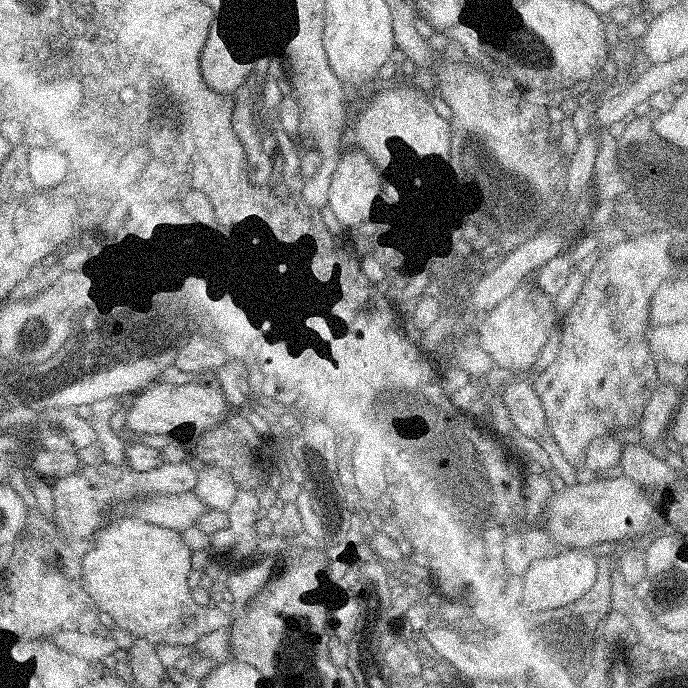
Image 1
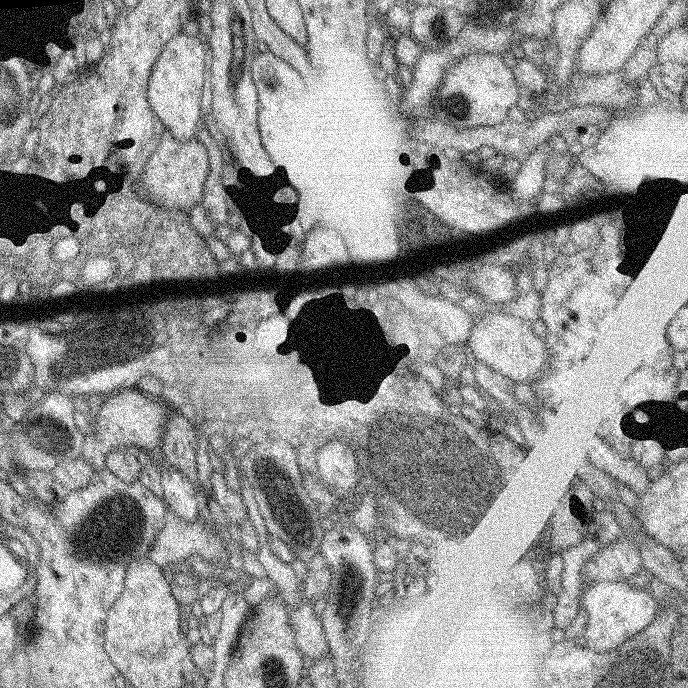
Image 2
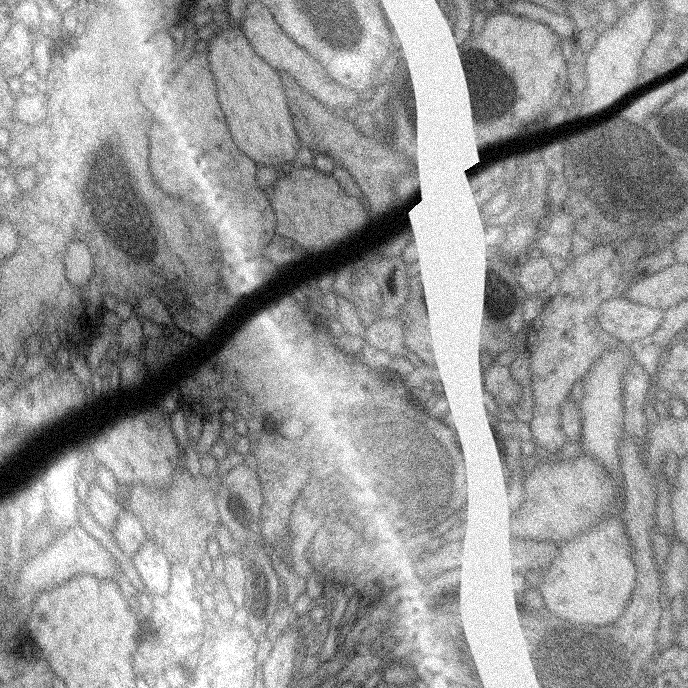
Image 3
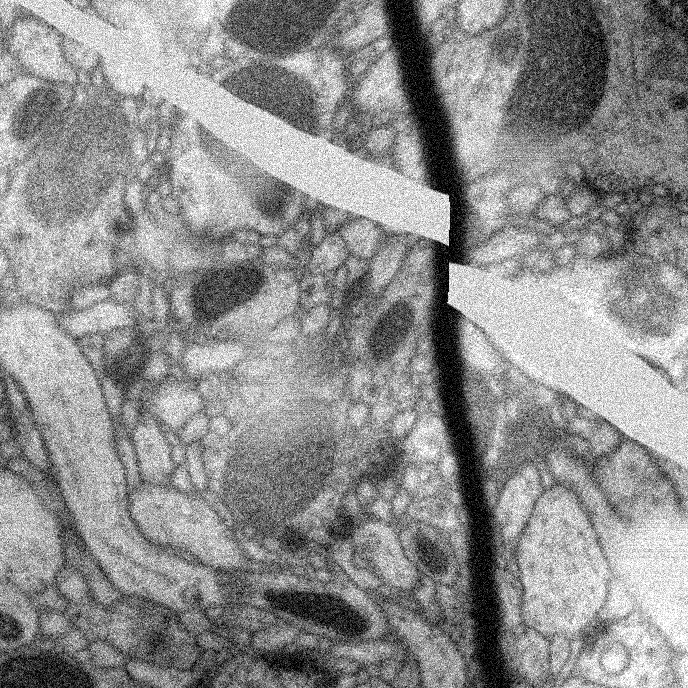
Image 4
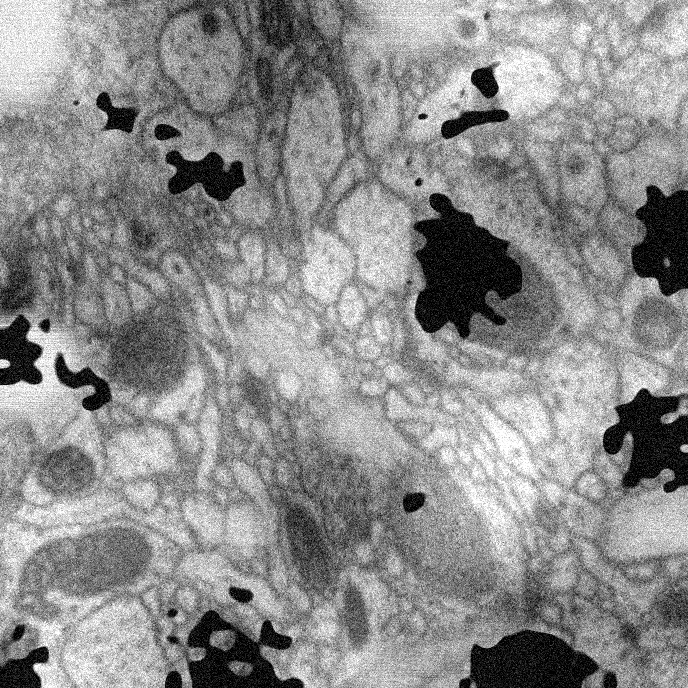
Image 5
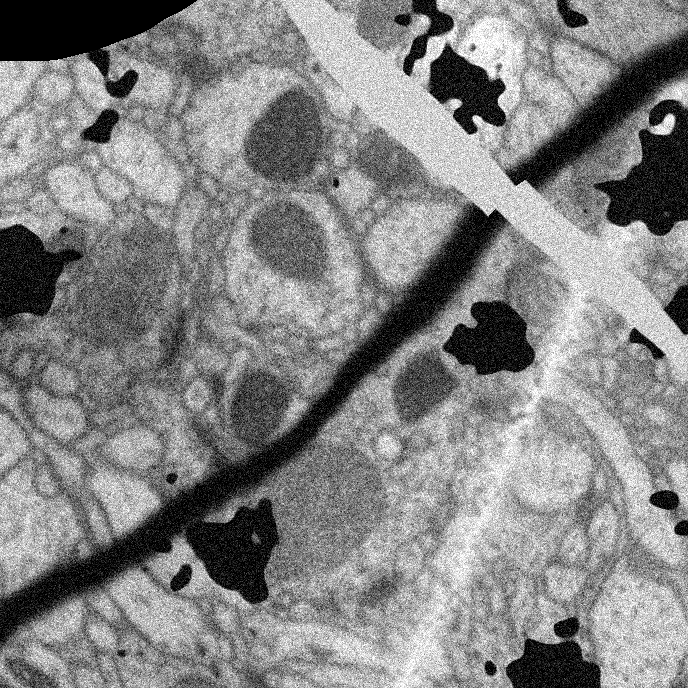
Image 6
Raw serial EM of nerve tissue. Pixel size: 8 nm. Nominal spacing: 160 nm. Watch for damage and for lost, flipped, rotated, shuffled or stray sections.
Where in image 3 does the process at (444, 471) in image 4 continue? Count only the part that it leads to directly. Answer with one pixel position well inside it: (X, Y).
(180, 524)

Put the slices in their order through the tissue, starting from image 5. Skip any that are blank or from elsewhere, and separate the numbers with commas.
5, 2, 1, 3, 6, 4

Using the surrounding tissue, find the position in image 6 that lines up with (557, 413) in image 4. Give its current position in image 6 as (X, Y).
(646, 454)

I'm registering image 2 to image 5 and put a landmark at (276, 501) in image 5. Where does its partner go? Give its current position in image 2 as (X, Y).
(248, 457)

